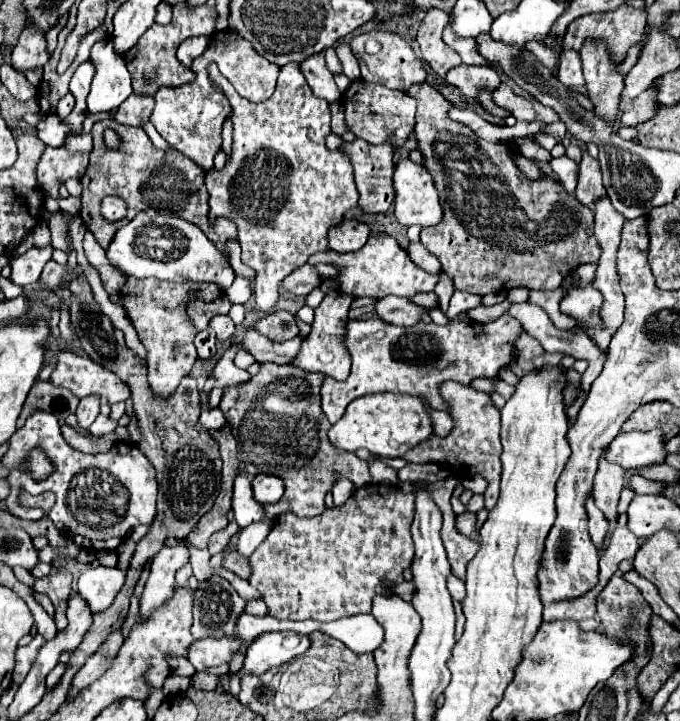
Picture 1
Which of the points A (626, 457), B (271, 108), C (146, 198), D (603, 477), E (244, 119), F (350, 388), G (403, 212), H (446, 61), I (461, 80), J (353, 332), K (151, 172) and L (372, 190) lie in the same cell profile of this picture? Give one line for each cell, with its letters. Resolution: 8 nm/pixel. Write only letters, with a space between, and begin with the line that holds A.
A
B E
C K
D
F J
G
H
I
L

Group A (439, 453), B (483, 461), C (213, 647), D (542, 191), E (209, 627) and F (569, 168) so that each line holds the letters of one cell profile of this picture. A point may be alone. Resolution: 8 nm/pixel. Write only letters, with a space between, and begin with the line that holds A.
A B
C
D
E
F

